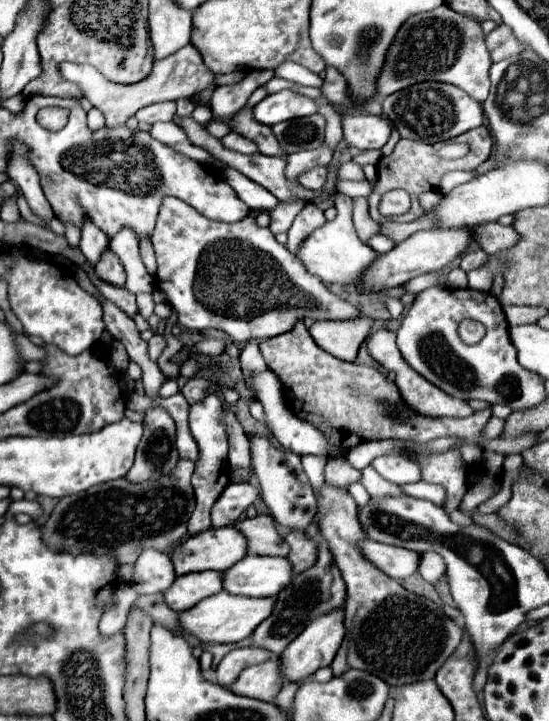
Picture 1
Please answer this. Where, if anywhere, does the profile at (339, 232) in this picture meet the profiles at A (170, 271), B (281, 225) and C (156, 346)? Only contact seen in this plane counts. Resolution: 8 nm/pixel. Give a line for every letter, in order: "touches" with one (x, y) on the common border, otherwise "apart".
A: touches (311, 273)
B: apart
C: apart

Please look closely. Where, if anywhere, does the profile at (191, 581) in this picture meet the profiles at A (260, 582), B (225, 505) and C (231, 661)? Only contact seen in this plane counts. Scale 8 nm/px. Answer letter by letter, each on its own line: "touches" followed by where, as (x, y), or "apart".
A: touches (221, 581)
B: apart
C: apart

